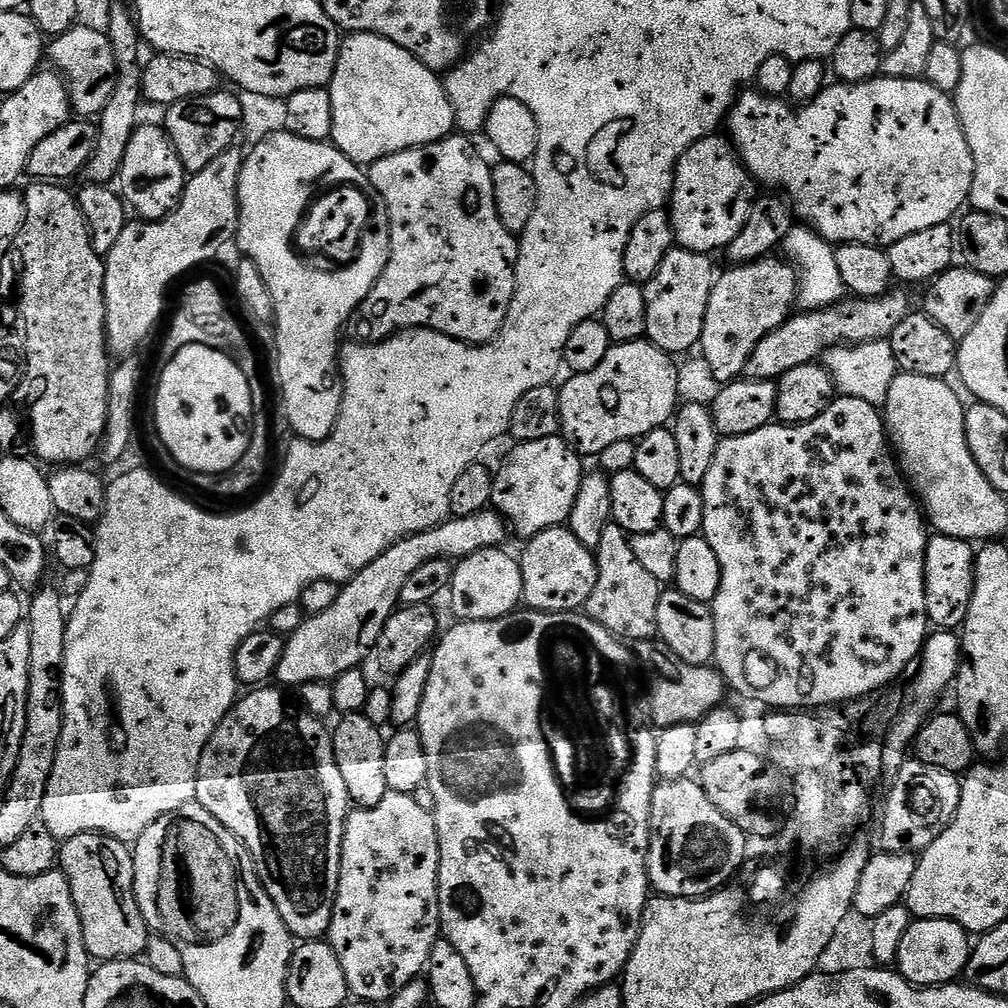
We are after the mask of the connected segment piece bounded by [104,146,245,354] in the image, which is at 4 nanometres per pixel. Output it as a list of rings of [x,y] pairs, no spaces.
[[[233,146],[228,148],[222,154],[218,154],[218,158],[214,158],[214,162],[210,162],[210,166],[206,166],[206,170],[195,173],[184,185],[184,197],[180,199],[176,209],[169,216],[162,220],[150,220],[147,222],[129,222],[122,230],[122,235],[118,237],[118,243],[114,246],[114,250],[110,250],[110,254],[104,260],[104,301],[106,302],[106,334],[108,335],[108,346],[113,353],[124,352],[120,354],[132,354],[136,347],[151,334],[156,328],[156,323],[160,320],[160,315],[164,312],[164,295],[168,292],[168,287],[179,278],[183,272],[188,272],[191,268],[196,268],[199,264],[204,264],[207,260],[212,260],[228,243],[233,243],[236,229],[240,226],[240,175],[242,174],[242,166],[244,165],[245,153],[239,152],[239,147]]]

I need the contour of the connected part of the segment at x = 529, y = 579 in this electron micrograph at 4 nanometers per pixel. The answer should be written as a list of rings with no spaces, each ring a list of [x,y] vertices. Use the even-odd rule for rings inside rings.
[[[571,528],[542,530],[527,541],[518,559],[524,587],[523,603],[533,612],[574,612],[583,609],[598,582],[598,566],[593,549],[582,546]]]

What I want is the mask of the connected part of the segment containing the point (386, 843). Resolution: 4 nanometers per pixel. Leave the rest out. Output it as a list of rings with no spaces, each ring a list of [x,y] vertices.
[[[389,792],[378,806],[373,808],[357,807],[349,811],[348,823],[344,826],[344,841],[342,842],[342,862],[340,863],[340,881],[338,894],[334,902],[334,914],[328,927],[327,943],[332,945],[334,954],[338,954],[338,962],[342,966],[342,974],[346,974],[348,991],[353,997],[360,1000],[369,1000],[372,1004],[391,1001],[403,988],[414,979],[417,979],[427,969],[430,950],[434,942],[441,939],[440,930],[440,903],[438,902],[438,870],[440,869],[440,847],[438,846],[438,830],[433,813],[422,810],[418,802],[407,792]]]

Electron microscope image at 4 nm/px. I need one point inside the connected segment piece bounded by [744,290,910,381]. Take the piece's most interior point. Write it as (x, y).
(802, 340)

